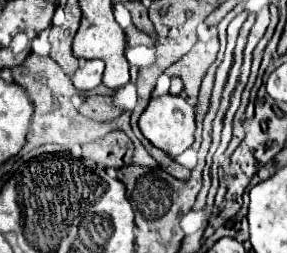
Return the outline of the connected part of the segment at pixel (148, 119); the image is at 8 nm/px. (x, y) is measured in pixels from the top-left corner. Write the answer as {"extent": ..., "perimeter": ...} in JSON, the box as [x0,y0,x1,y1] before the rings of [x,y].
{"extent":[140,95,196,157],"perimeter":[[[160,95],[160,97],[152,97],[146,111],[140,115],[140,131],[142,135],[158,149],[162,149],[164,153],[168,153],[170,157],[180,155],[182,151],[190,149],[194,143],[194,131],[196,131],[196,121],[194,121],[194,107],[180,95]]]}

